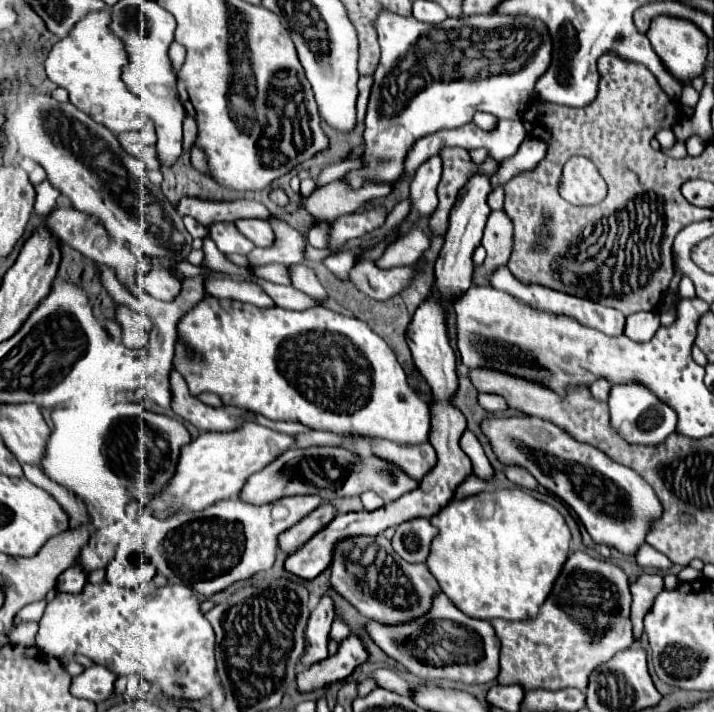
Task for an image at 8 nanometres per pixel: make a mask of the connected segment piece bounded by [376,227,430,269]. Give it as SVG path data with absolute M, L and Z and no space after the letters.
M410 227L384 251L384 255L376 263L382 269L396 265L414 265L428 247L430 247L430 233L422 231L420 227Z

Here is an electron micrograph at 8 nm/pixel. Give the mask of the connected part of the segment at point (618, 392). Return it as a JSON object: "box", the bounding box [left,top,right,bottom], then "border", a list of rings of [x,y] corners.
{"box":[608,383,676,445],"border":[[[640,383],[614,385],[608,403],[610,403],[612,425],[626,441],[640,443],[640,445],[658,445],[670,433],[676,431],[676,411],[666,403],[662,403],[648,387]]]}

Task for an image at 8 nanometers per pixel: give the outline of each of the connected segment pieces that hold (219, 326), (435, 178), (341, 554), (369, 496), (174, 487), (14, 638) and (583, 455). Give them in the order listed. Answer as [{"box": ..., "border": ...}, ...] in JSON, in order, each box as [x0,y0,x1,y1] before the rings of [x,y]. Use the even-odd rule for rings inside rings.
[{"box":[174,297,430,443],"border":[[[204,297],[192,313],[186,313],[178,325],[178,343],[174,369],[186,379],[190,393],[220,393],[224,405],[240,405],[268,419],[304,421],[318,431],[358,433],[396,443],[426,443],[430,435],[430,409],[416,401],[416,393],[404,377],[404,369],[388,343],[378,337],[364,321],[334,313],[322,305],[306,311],[288,311],[282,307],[258,309],[232,299]],[[184,345],[198,351],[196,361],[184,357]]]},{"box":[410,155,442,221],"border":[[[434,155],[426,159],[412,181],[410,187],[410,201],[412,201],[412,213],[410,221],[418,219],[420,215],[432,215],[434,209],[438,207],[438,197],[436,197],[436,185],[440,183],[442,177],[442,159],[440,155]]]},{"box":[330,535,440,625],"border":[[[384,535],[354,537],[352,541],[340,541],[330,565],[334,589],[346,597],[366,619],[382,625],[404,625],[418,617],[424,617],[432,609],[432,599],[440,593],[440,585],[424,563],[408,563],[396,553]]]},{"box":[360,493,384,511],"border":[[[362,493],[360,497],[362,497],[362,503],[364,503],[364,511],[374,511],[374,509],[384,505],[384,501],[376,493]]]},{"box":[158,421,296,511],"border":[[[246,421],[236,431],[228,433],[214,433],[214,431],[200,433],[194,441],[190,441],[182,449],[176,477],[172,477],[168,489],[164,489],[164,493],[158,499],[166,507],[178,505],[190,511],[200,511],[216,501],[240,497],[246,479],[252,473],[264,469],[278,455],[288,451],[294,443],[296,439],[292,435],[266,429],[252,421]]]},{"box":[11,622,38,647],"border":[[[26,622],[12,630],[11,642],[24,647],[34,646],[38,622]]]},{"box":[482,417,660,555],"border":[[[540,417],[486,419],[482,431],[504,465],[526,467],[540,485],[568,503],[596,543],[634,555],[644,543],[654,517],[660,517],[660,501],[656,501],[652,487],[636,471],[616,463],[600,449],[576,441],[568,431],[550,421]]]}]

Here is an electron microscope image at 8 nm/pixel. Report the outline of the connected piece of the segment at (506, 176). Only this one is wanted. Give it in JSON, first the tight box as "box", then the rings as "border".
{"box":[492,137,548,187],"border":[[[526,137],[524,143],[520,145],[518,153],[510,159],[506,159],[500,167],[500,171],[496,171],[492,175],[492,187],[496,185],[504,185],[506,181],[512,179],[512,175],[520,173],[520,171],[526,171],[526,169],[532,169],[536,163],[540,163],[544,157],[546,157],[546,147],[548,143],[546,141],[540,141],[536,137]]]}

